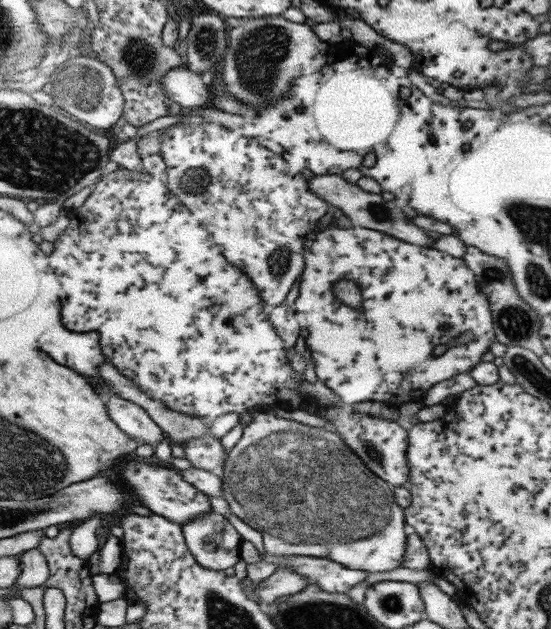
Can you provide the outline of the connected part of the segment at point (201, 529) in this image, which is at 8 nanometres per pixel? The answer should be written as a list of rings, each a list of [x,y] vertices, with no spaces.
[[[209,512],[183,526],[191,551],[211,571],[235,567],[241,558],[243,535],[227,516]]]

